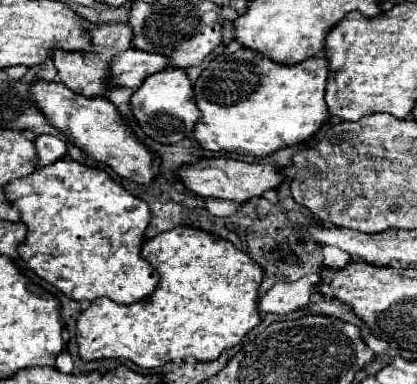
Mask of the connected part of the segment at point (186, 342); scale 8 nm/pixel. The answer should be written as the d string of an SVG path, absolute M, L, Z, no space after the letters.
M178 226L156 238L150 238L142 246L142 256L158 270L160 282L156 290L130 306L112 302L110 298L98 298L90 302L76 324L80 358L84 362L98 358L128 358L140 368L156 368L166 362L182 362L186 358L216 360L224 350L242 342L242 338L260 324L258 312L258 288L264 272L258 262L234 248L228 240L216 238L212 232L204 232L190 226Z

